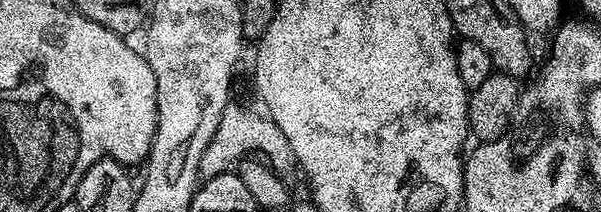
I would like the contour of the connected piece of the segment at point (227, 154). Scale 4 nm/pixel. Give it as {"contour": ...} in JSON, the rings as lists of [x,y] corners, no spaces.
{"contour":[[[241,103],[227,105],[224,114],[220,114],[220,126],[216,126],[212,142],[208,142],[208,146],[204,146],[204,154],[200,154],[199,177],[202,180],[211,180],[229,173],[235,161],[253,153],[250,151],[253,150],[254,144],[262,144],[261,155],[268,161],[269,167],[281,176],[285,184],[294,186],[294,183],[300,180],[298,159],[292,154],[292,146],[288,146],[288,138],[284,138],[284,130],[280,130],[280,126],[276,126],[276,122],[266,116],[255,118],[250,115]]]}

